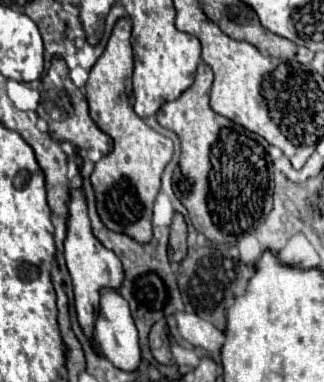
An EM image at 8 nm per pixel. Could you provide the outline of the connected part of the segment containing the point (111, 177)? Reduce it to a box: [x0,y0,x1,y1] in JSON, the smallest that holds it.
[84,18,172,244]

